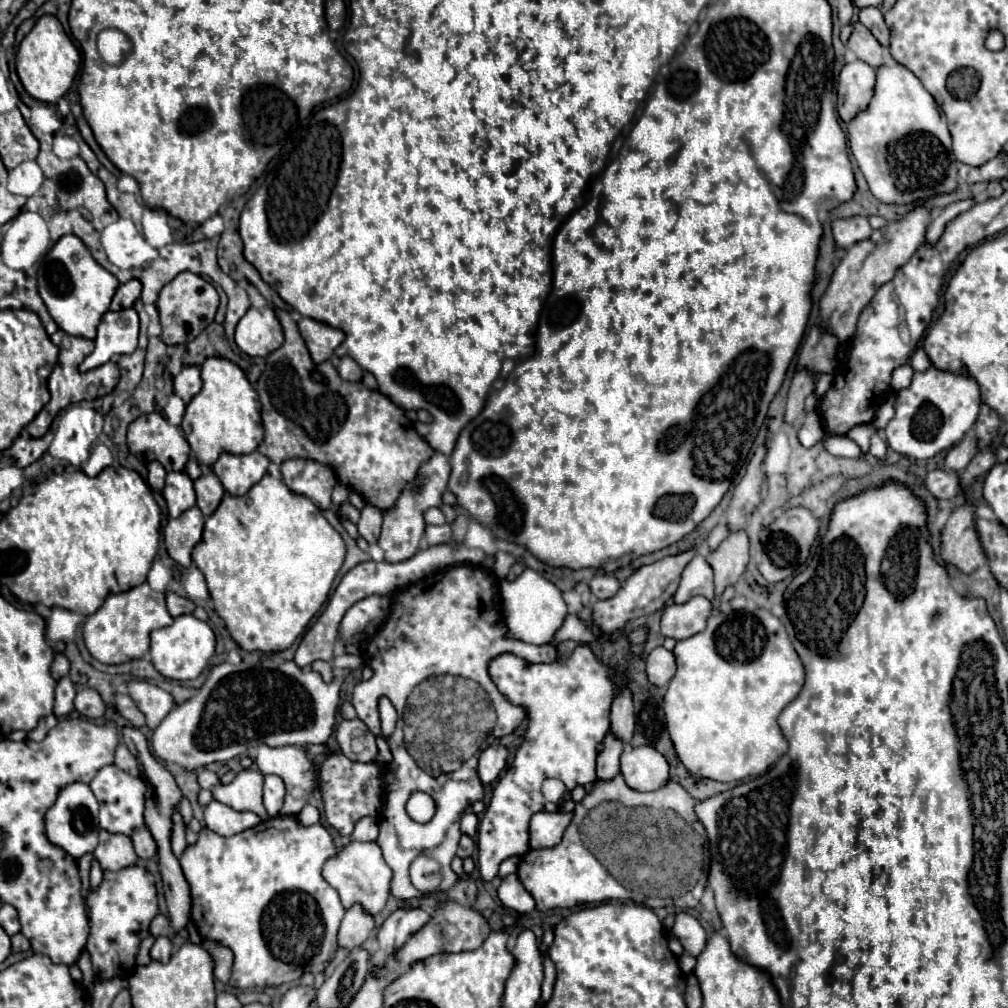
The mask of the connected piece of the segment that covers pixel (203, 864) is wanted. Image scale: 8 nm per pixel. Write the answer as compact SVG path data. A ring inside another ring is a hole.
M274 816L258 826L222 838L202 828L198 842L188 846L180 858L192 894L192 924L204 940L218 942L232 950L234 964L230 986L248 990L280 986L300 978L304 972L322 972L338 950L336 934L344 916L340 896L322 878L324 860L336 854L330 832L322 824L304 828L296 816Z

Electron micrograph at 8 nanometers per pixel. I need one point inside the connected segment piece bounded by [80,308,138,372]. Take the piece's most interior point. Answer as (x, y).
(118, 332)

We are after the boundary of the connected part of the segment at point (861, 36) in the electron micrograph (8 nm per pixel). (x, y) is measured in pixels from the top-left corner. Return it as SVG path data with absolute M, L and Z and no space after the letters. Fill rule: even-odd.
M852 24L852 34L846 46L856 54L858 60L870 64L872 68L878 68L882 64L882 46L880 42L876 42L872 32L864 24Z

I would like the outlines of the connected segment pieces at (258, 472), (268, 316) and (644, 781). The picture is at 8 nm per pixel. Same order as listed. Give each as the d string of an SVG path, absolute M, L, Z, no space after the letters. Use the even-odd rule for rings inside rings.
M224 452L214 462L212 470L232 496L244 496L266 474L268 464L270 460L260 452L250 452L242 456Z
M266 306L262 310L250 308L248 314L244 314L244 318L238 322L236 326L236 344L242 352L246 352L248 356L268 356L272 350L280 348L284 342L282 336L282 326L278 322L276 312L272 310L272 306Z
M626 746L620 756L620 772L634 790L658 790L670 778L666 758L654 746Z

